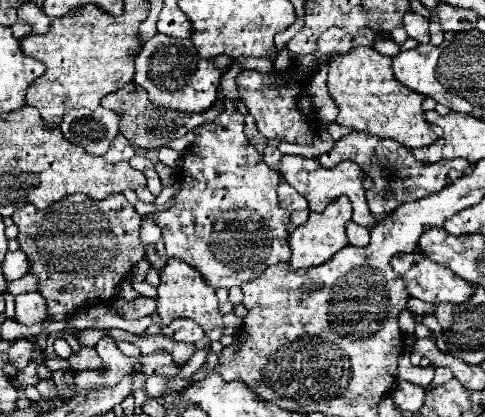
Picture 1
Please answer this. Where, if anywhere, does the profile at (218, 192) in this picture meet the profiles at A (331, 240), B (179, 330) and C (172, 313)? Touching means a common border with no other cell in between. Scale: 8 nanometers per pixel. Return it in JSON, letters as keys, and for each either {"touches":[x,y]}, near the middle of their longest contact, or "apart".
{"A":{"touches":[289,247]},"B":"apart","C":{"touches":[196,270]}}

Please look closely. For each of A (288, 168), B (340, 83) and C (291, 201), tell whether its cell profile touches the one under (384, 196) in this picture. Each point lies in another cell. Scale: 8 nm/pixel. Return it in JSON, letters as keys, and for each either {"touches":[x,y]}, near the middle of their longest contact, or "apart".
{"A":{"touches":[339,162]},"B":{"touches":[384,137]},"C":"apart"}

